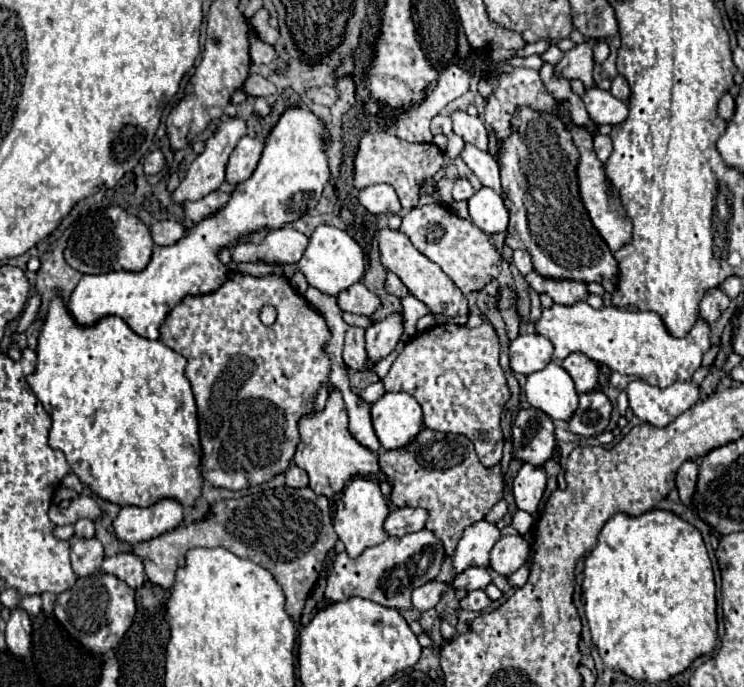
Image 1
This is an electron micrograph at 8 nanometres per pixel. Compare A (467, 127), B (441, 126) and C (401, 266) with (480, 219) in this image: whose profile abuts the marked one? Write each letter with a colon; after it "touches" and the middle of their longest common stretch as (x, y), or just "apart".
A: apart
B: apart
C: apart

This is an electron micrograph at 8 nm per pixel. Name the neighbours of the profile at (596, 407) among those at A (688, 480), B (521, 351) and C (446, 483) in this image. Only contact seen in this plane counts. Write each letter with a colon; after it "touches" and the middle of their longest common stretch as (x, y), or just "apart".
A: apart
B: apart
C: apart

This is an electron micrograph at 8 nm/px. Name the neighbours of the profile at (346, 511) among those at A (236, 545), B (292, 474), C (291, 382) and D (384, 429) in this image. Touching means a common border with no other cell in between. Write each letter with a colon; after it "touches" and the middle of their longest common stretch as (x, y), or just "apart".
A: touches (333, 526)
B: apart
C: apart
D: apart

